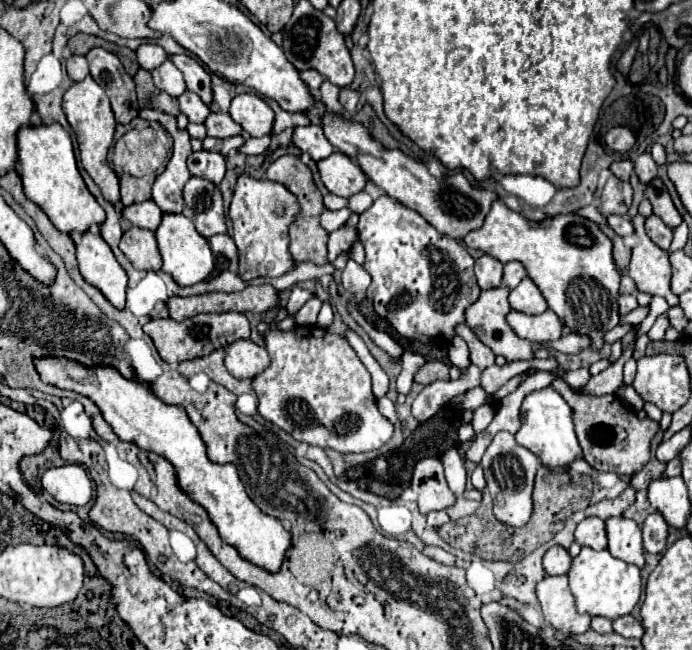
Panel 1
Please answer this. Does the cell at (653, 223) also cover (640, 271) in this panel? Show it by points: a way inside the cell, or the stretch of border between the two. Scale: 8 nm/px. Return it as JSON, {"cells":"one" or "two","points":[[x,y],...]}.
{"cells":"two","points":[[646,218],[645,229],[646,234],[648,234],[648,236],[650,237],[650,240],[652,240],[654,244],[657,244],[662,250],[669,251]]}

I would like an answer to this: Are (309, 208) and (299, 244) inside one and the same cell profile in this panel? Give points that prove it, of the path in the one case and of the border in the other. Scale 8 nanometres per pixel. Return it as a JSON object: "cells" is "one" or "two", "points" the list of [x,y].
{"cells":"one","points":[[301,226]]}

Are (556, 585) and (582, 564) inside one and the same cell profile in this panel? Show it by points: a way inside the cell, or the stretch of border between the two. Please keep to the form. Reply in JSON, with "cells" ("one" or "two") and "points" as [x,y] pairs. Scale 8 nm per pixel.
{"cells":"two","points":[[567,575],[567,577],[569,578],[569,587],[572,591],[572,594],[574,595],[575,605],[578,609],[578,612],[589,614],[591,617]]}

